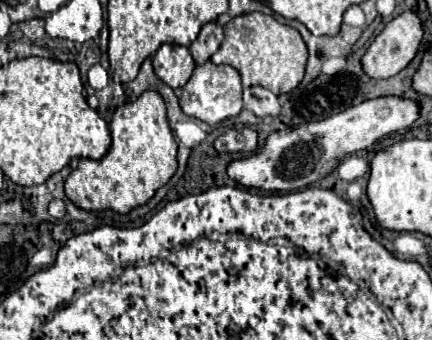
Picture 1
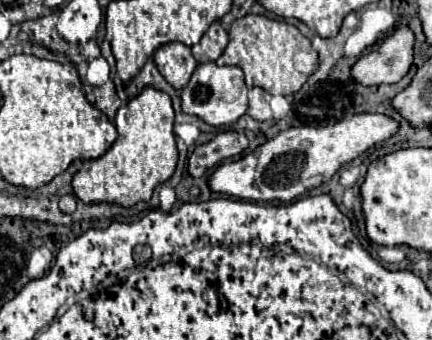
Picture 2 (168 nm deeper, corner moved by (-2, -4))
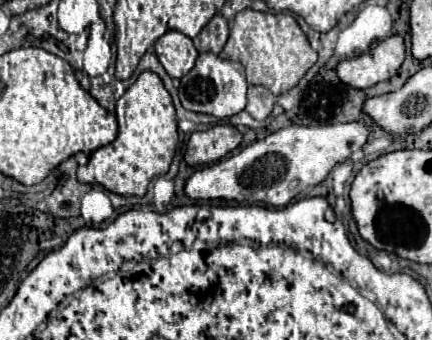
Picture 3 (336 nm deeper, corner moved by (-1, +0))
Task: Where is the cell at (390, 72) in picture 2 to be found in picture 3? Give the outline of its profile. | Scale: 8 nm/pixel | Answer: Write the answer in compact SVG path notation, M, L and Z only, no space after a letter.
M391 35L385 41L377 43L371 51L353 59L343 59L335 71L345 85L353 89L369 89L381 81L391 79L401 67L403 57L405 57L403 39L399 35Z

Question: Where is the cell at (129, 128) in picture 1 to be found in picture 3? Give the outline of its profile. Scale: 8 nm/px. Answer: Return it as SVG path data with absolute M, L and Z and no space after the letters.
M143 71L137 81L117 101L115 116L119 123L119 135L113 143L99 147L89 155L89 163L77 169L77 179L89 185L103 185L117 195L147 193L147 185L155 175L165 175L177 149L177 117L171 95L163 87L163 81L153 71Z

